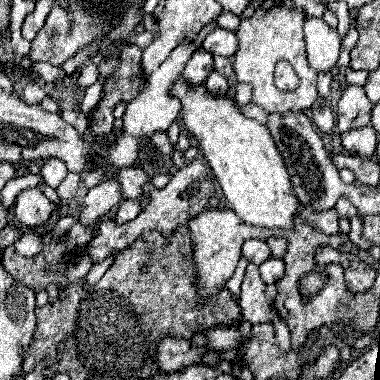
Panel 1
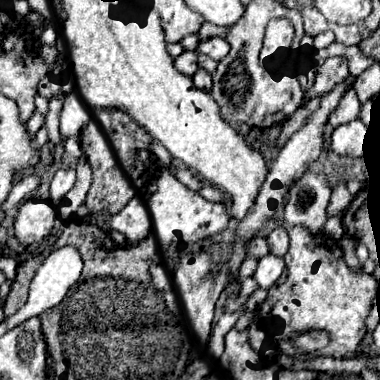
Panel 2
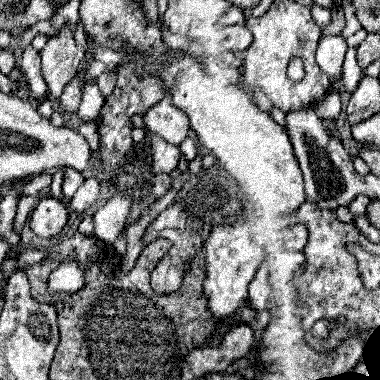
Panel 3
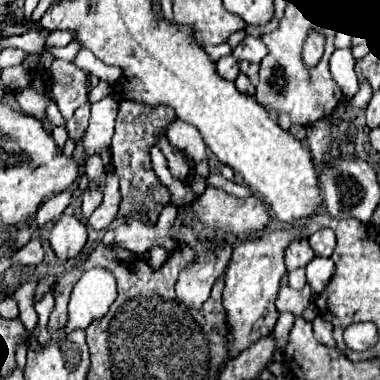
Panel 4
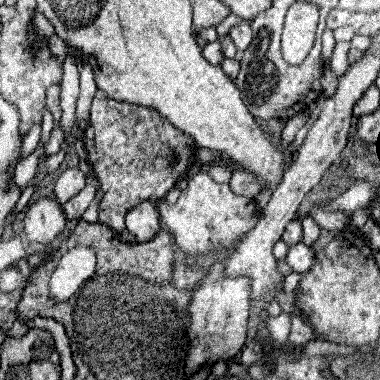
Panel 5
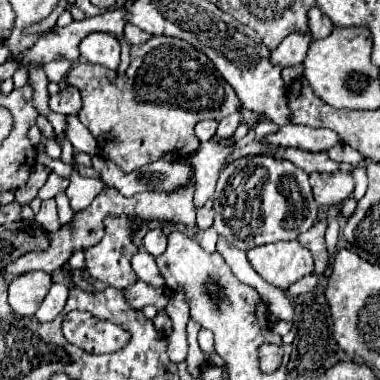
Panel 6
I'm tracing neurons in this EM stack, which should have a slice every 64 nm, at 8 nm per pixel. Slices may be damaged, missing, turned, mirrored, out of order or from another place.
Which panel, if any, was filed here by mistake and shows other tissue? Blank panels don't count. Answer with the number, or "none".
6

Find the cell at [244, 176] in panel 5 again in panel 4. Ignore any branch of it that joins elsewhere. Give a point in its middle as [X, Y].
[241, 191]

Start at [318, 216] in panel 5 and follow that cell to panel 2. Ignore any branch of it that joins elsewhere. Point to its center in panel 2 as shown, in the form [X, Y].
[308, 202]

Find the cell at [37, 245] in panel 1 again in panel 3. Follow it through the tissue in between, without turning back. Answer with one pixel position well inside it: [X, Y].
[27, 258]

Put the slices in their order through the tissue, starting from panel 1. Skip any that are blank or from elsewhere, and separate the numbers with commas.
1, 3, 4, 2, 5

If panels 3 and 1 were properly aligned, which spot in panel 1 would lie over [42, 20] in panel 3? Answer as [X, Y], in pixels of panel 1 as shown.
[32, 11]

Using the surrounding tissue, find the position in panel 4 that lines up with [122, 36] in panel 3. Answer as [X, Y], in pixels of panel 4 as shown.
[129, 49]

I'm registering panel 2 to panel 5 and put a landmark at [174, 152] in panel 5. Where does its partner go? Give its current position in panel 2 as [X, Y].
[147, 163]

